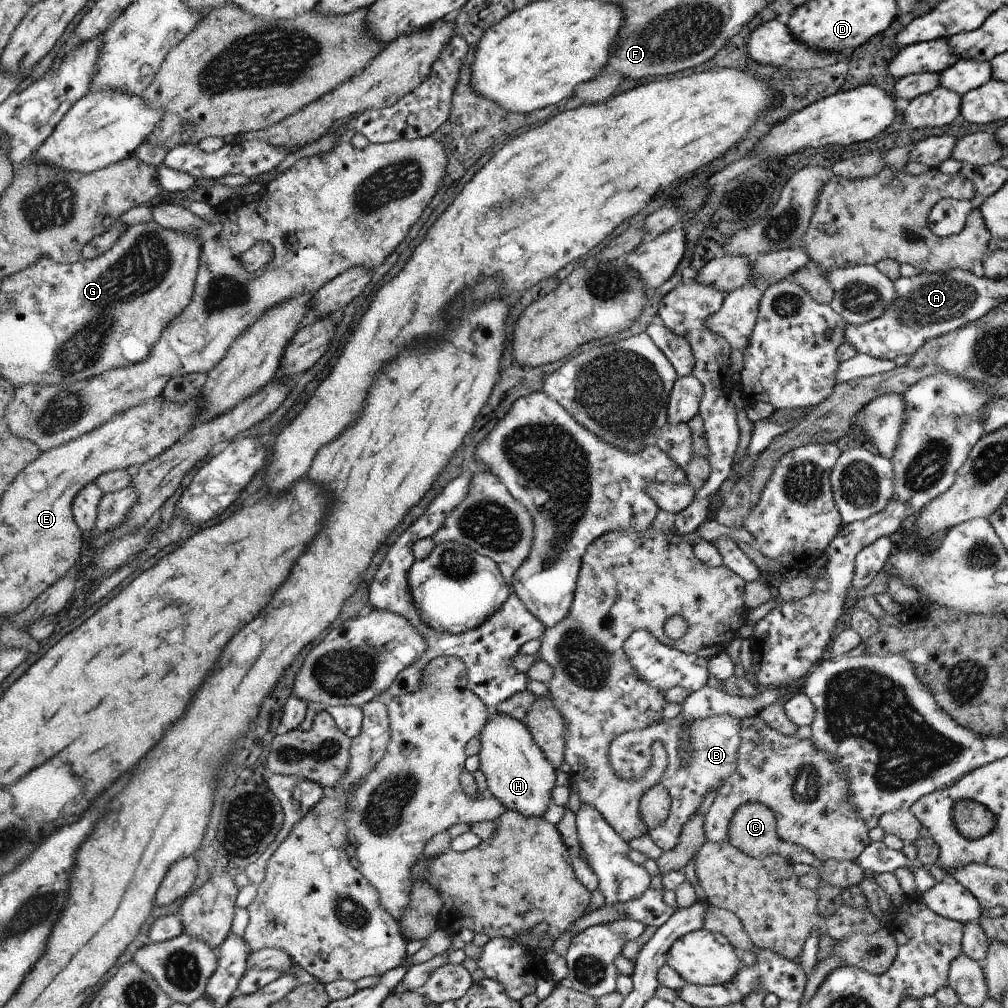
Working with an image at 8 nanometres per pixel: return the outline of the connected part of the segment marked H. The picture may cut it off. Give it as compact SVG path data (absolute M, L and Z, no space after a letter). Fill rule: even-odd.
M493 710L492 716L487 718L486 725L483 726L478 739L481 744L478 753L479 770L486 777L488 790L500 800L507 810L530 815L531 817L542 817L550 804L551 790L555 788L557 770L551 762L548 762L546 755L535 741L529 728L523 721L512 718L508 714L496 713L496 710Z

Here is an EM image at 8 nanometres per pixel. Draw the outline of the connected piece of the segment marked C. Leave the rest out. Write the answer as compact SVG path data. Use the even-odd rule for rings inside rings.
M764 803L741 804L736 809L729 824L727 841L732 846L738 848L738 850L744 851L746 854L756 858L764 858L769 854L776 853L793 864L804 863L811 867L816 867L820 862L814 854L808 852L803 846L784 842L778 836L776 815Z

